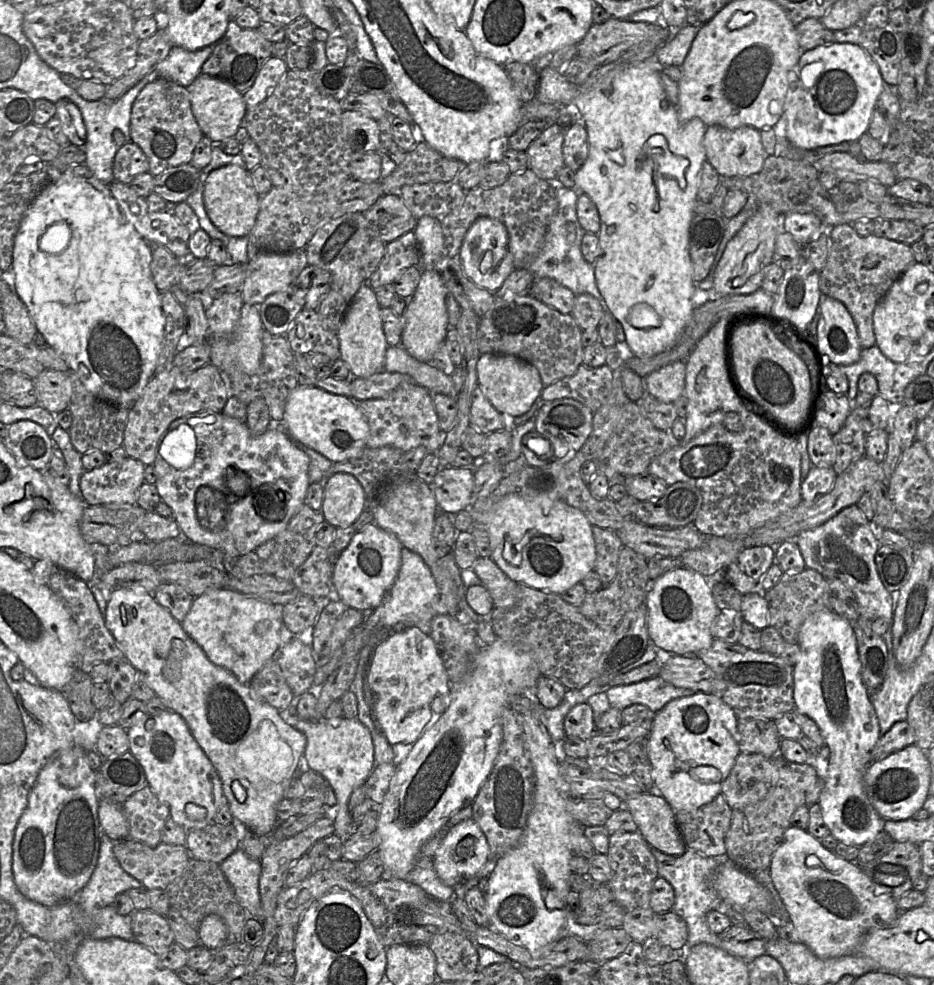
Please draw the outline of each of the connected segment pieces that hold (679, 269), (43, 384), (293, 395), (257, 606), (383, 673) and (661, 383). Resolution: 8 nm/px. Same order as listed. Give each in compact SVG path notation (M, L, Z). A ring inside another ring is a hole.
M656 60L644 61L639 65L625 67L614 78L607 88L593 88L582 90L569 82L563 75L562 70L547 65L539 74L539 82L535 99L545 104L559 104L571 109L577 119L581 120L587 130L589 154L582 167L575 172L575 188L579 193L588 195L595 203L600 216L600 231L598 233L600 254L594 263L595 280L597 287L605 300L605 310L618 320L625 333L626 353L635 357L650 357L663 353L673 348L680 340L684 330L692 319L694 306L692 295L694 291L693 266L689 253L689 228L694 216L695 203L698 200L697 192L701 182L702 166L706 162L706 150L703 145L703 138L708 126L699 118L693 118L683 123L678 117L676 105L672 104L664 90L661 82ZM653 135L663 135L667 141L668 149L663 147L654 148L647 145L647 141Z
M44 369L32 379L37 394L37 405L53 415L68 409L71 399L71 384L67 373Z
M297 385L289 394L282 421L292 440L324 455L327 459L342 462L358 457L367 447L369 426L362 411L352 397L329 393L315 385Z
M231 588L210 589L194 598L182 627L213 664L233 673L241 684L249 685L254 675L278 655L283 628L282 606Z
M418 627L395 633L378 645L367 681L373 694L374 714L391 745L415 741L432 718L434 698L441 692L450 694L451 686L435 642Z
M685 361L667 364L643 378L646 392L661 402L674 403L684 393L685 373Z

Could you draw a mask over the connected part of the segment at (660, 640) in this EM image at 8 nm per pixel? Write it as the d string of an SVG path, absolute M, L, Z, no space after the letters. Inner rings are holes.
M686 567L670 570L651 582L646 595L648 634L655 646L677 655L697 654L714 640L713 625L719 614L712 585L702 574Z

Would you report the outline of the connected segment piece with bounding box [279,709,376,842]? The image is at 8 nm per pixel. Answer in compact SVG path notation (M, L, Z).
M287 709L279 712L281 718L290 726L301 731L306 737L303 757L309 768L323 776L335 792L337 803L333 806L332 818L334 834L343 842L351 837L353 818L348 800L353 790L364 784L375 765L374 745L371 733L357 718L342 717L336 721L302 720L291 715Z

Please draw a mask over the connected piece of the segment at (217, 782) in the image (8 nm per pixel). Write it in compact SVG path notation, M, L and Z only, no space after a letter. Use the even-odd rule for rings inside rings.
M168 710L159 715L143 714L139 720L127 729L129 751L144 769L147 785L152 789L159 801L170 811L170 818L184 829L202 829L213 824L215 816L223 801L223 786L220 776L199 746L184 718L178 713ZM143 737L145 744L138 746L136 739ZM188 803L206 809L203 820L190 819L185 807Z

